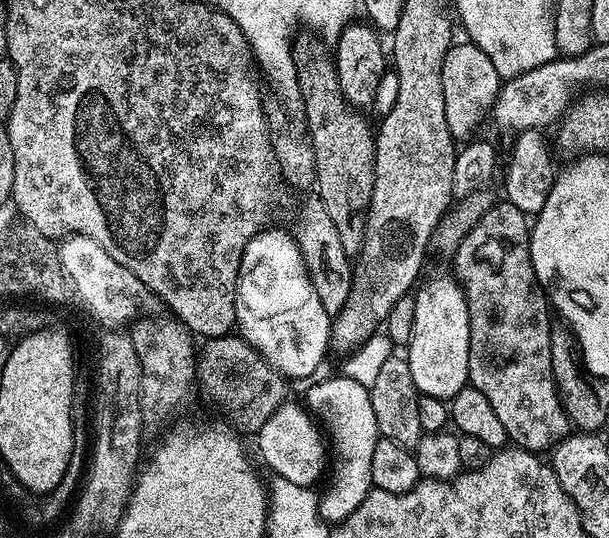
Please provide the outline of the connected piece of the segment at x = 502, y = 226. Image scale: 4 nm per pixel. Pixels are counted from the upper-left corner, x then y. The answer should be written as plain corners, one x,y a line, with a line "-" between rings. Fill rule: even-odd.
507,200
497,201
482,216
482,220
478,220
478,224
472,231
462,240
462,244
456,250
454,265
456,265
455,281
464,292
464,299
468,305
468,315
470,316
470,364
468,365
468,381
472,387
478,392
482,392
482,396
486,396
486,400
490,400
490,408
494,408
494,412
498,416
498,421
502,423
502,428
506,428
508,433
508,442
515,444
519,449
530,450
533,452
551,451
556,443
567,438
570,433
570,423
568,421
568,413
564,411
564,405
560,403
560,394
556,391
556,381
552,375
552,365
550,364
550,332
554,325
553,319
548,319
550,315
550,303
540,284
534,276
534,268
530,260
530,244
528,236
530,233
529,215
523,214
518,208
514,208
514,204
510,204

